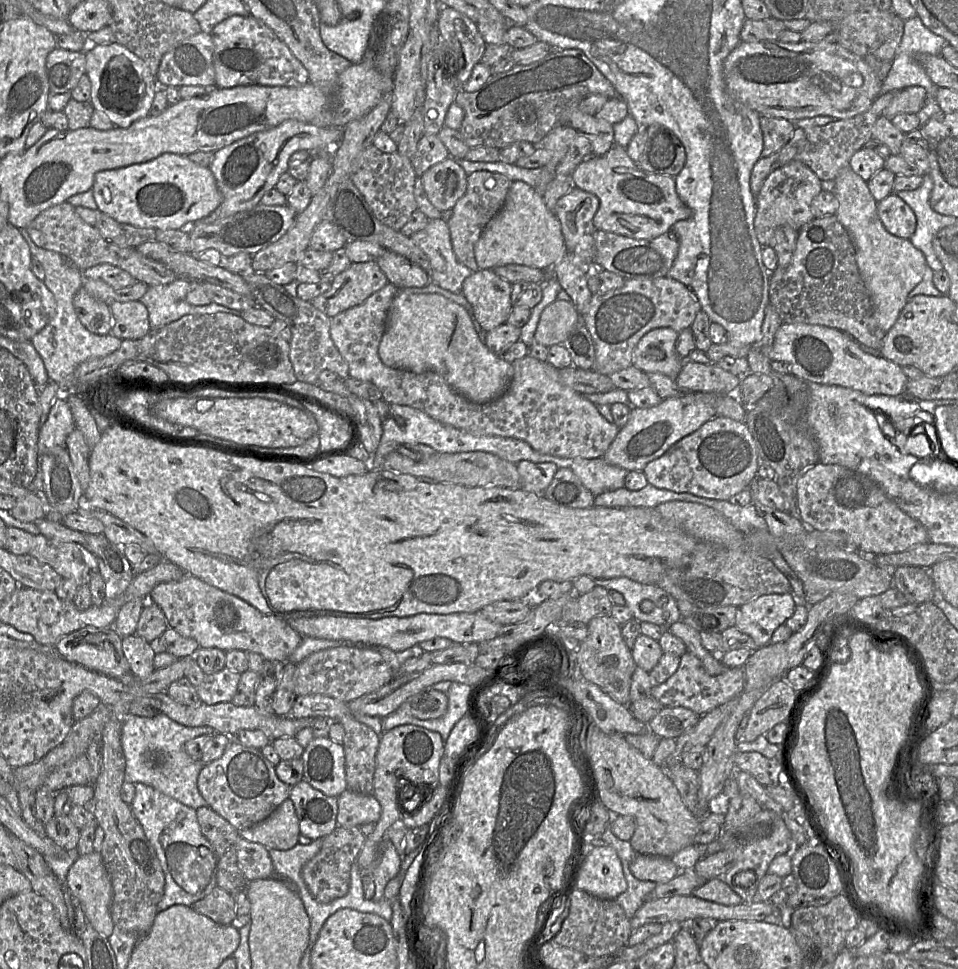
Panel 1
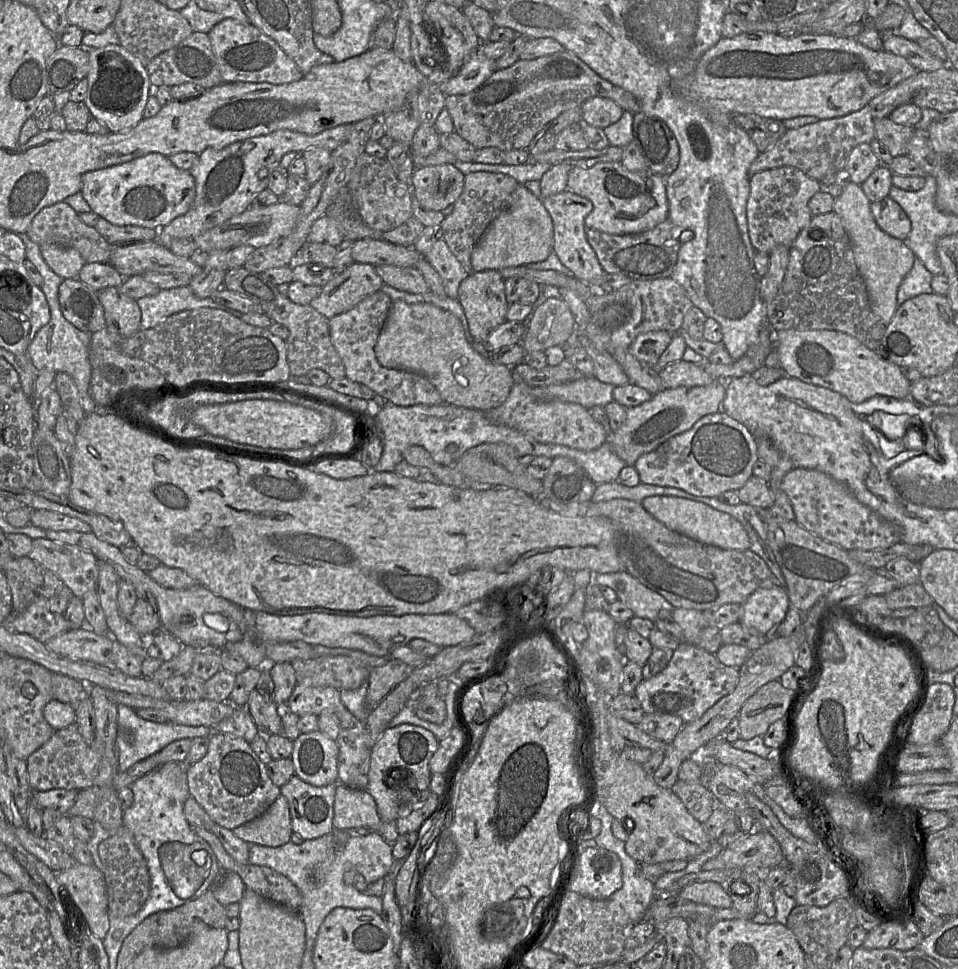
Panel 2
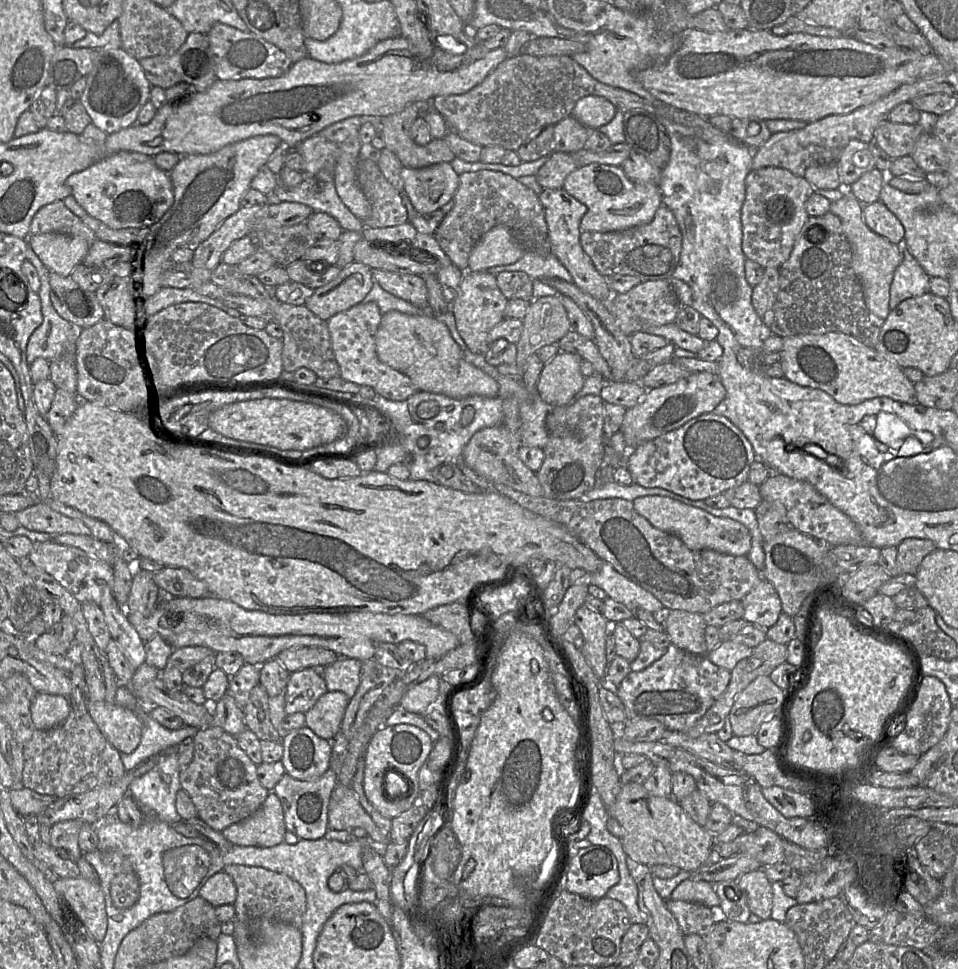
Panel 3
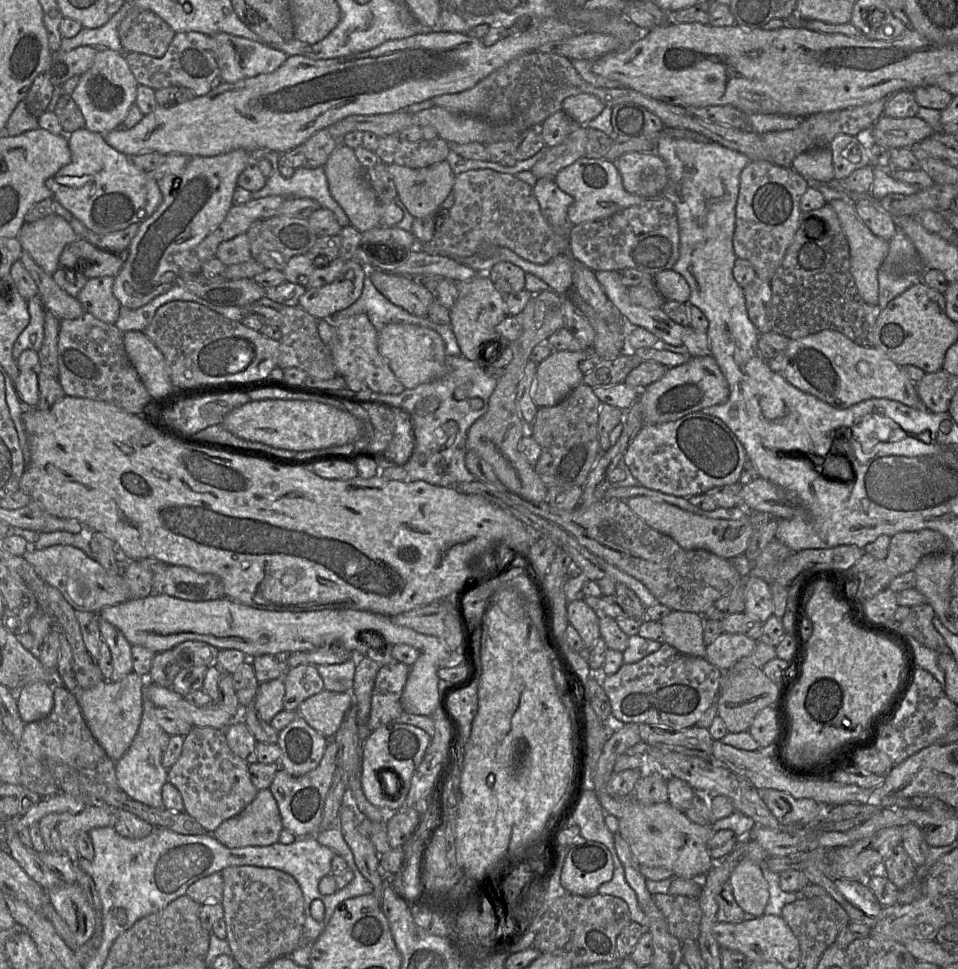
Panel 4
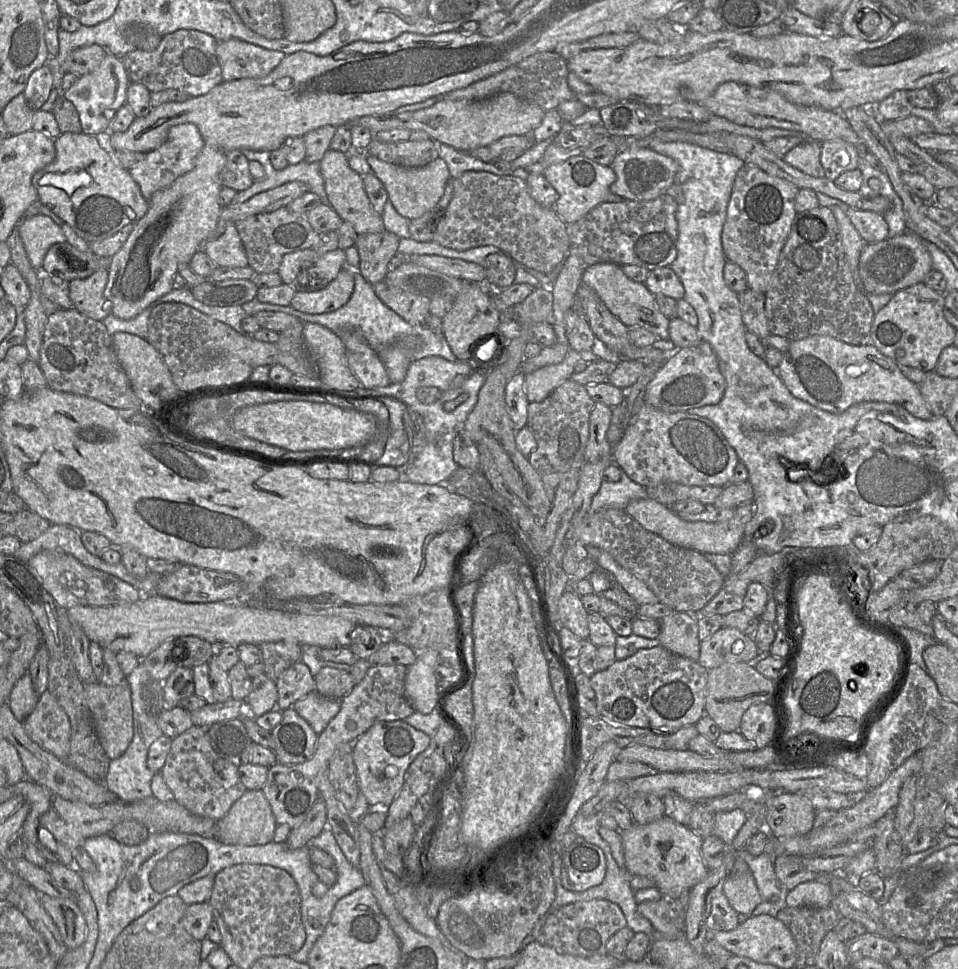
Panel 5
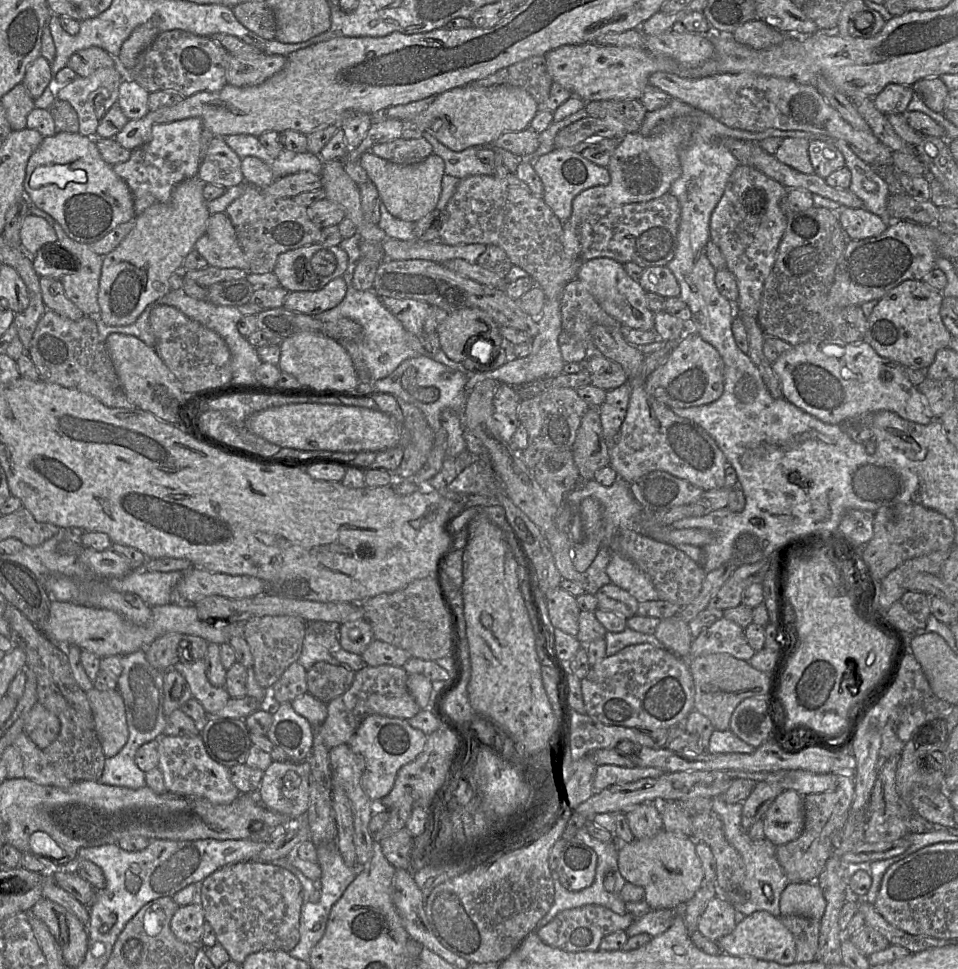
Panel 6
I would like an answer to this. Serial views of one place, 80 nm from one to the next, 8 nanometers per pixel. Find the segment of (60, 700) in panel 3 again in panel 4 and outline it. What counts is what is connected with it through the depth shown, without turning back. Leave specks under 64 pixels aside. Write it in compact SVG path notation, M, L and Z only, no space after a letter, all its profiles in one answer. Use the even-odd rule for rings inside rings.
M32 682L20 689L11 689L18 713L25 724L50 714L54 706L53 687L48 683Z

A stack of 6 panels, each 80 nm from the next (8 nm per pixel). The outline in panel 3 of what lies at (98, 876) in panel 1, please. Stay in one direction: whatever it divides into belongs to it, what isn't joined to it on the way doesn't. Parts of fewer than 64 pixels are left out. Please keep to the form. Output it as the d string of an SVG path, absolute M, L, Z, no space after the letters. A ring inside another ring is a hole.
M78 876L57 878L53 886L60 903L62 902L69 910L72 910L92 938L100 943L107 931L105 898L100 883Z

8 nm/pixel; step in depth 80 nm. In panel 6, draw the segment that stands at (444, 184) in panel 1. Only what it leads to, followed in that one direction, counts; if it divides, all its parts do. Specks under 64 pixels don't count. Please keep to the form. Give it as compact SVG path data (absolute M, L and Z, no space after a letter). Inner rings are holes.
M367 151L360 156L358 162L375 184L382 204L394 217L416 222L436 209L442 177L445 174L445 164L441 157L431 154L421 162L401 165Z

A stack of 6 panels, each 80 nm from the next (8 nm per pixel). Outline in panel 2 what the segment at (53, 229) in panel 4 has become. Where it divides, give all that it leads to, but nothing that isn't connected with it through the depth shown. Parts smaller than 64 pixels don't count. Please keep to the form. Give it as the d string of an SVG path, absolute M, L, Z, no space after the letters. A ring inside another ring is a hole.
M55 244L39 246L45 262L57 275L63 279L78 277L85 261L77 250Z

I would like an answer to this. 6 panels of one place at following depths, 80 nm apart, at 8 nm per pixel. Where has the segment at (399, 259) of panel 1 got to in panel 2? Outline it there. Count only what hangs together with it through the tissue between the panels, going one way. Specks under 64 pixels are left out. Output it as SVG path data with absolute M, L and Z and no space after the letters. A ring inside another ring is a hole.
M395 265L374 266L383 283L397 290L413 294L424 294L429 290L421 272L415 267Z

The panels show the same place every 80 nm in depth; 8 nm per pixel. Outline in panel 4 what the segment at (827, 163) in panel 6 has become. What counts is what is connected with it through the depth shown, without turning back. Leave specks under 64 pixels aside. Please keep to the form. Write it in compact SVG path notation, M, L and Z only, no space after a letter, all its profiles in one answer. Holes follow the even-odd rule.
M840 134L830 143L834 180L840 181L853 171L869 166L867 150L856 136Z

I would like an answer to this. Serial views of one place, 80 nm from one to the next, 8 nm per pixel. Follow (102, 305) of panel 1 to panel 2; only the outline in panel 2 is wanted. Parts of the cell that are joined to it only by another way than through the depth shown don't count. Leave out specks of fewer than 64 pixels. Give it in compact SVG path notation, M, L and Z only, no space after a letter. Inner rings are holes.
M64 279L58 291L63 316L81 331L94 333L106 328L104 308L98 293L77 279Z

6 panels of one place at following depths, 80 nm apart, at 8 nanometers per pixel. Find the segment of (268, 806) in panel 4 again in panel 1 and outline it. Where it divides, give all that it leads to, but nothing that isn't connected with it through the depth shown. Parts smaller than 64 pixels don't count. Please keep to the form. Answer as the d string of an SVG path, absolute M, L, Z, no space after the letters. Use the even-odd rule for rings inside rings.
M291 799L283 801L267 818L239 831L240 837L268 849L289 850L298 844L299 821Z

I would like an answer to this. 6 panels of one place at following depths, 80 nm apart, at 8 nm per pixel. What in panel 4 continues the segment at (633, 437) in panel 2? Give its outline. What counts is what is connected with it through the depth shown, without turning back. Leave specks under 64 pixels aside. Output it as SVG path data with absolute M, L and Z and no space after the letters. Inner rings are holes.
M713 355L691 357L684 364L667 368L661 379L640 391L643 424L673 422L686 415L724 404L729 397L728 382Z

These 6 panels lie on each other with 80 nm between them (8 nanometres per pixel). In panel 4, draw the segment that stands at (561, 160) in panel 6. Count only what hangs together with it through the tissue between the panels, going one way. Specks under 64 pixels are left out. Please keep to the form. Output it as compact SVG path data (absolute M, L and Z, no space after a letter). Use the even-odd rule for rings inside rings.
M579 158L560 170L553 181L560 190L573 198L567 212L573 226L609 218L645 200L640 196L628 193L624 189L618 169L613 162L606 159Z

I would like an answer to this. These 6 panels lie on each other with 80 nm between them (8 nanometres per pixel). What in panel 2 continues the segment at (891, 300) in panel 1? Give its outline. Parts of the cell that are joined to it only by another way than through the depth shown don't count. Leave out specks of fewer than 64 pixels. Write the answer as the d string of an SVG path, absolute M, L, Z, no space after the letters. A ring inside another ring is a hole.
M843 176L842 182L842 192L834 199L833 212L840 217L850 239L858 272L866 285L871 311L887 325L899 306L898 288L911 270L916 256L903 240L896 239L880 229L871 213L871 202L861 185Z

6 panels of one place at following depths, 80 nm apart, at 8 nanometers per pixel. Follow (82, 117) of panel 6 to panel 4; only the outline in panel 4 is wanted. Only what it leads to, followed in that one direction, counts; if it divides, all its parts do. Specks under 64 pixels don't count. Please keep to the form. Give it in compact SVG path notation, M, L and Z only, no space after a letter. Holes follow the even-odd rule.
M100 48L92 66L80 76L77 87L70 95L84 116L85 128L105 135L122 126L130 107L135 103L138 86L125 54Z

